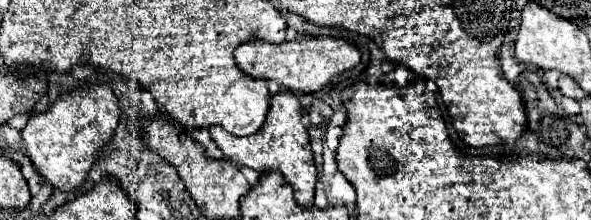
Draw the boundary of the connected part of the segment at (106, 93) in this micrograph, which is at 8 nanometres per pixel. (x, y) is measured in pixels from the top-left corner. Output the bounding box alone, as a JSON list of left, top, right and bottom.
[22,83,118,191]

